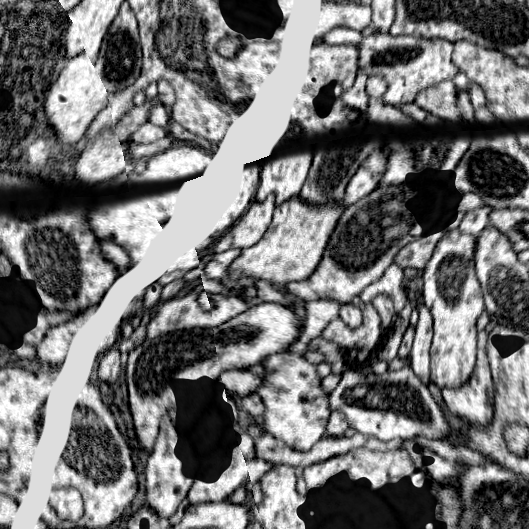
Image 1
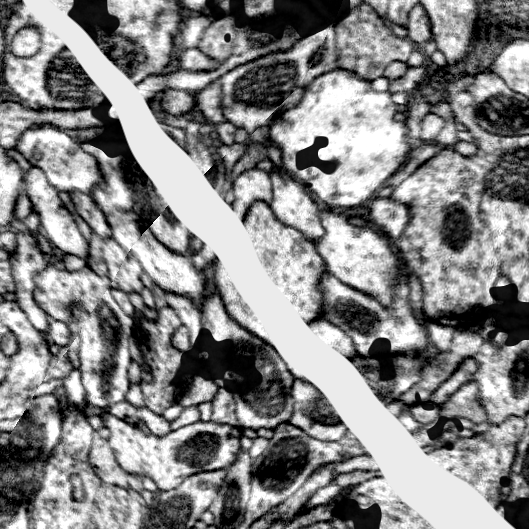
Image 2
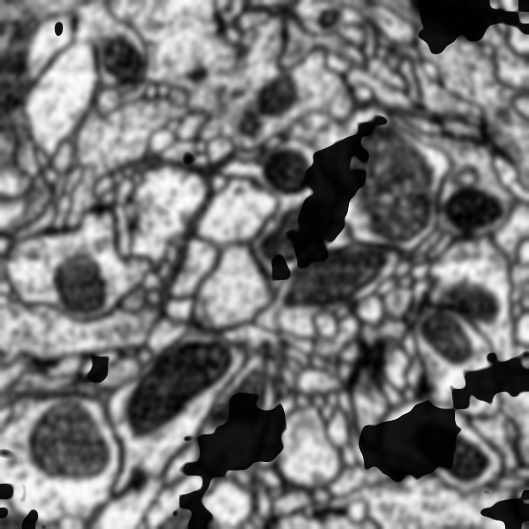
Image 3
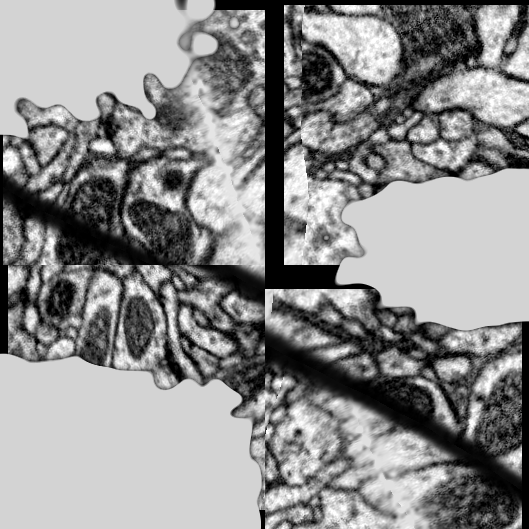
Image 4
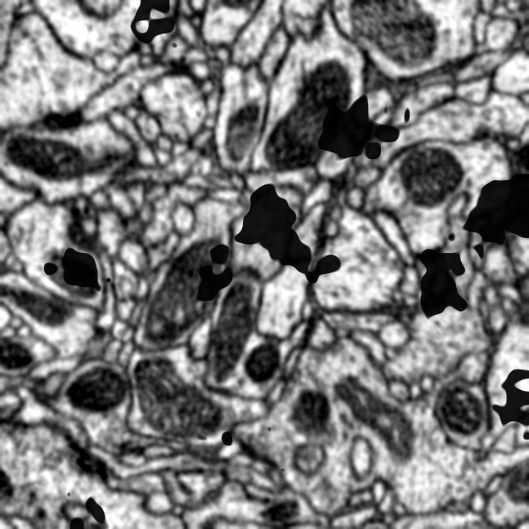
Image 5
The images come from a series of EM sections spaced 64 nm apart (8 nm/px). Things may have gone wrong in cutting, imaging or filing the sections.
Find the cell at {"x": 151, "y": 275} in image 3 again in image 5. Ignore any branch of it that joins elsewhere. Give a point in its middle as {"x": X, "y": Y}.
{"x": 354, "y": 196}

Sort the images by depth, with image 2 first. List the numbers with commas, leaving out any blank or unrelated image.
2, 1, 4, 5, 3

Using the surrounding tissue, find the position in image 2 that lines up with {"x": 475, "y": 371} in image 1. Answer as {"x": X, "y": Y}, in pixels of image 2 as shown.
{"x": 114, "y": 470}

